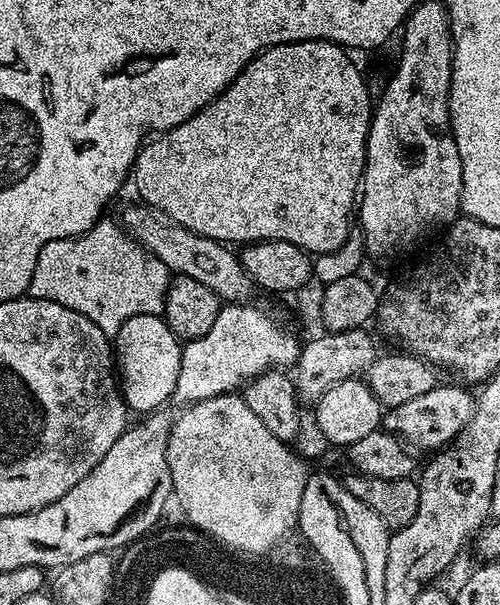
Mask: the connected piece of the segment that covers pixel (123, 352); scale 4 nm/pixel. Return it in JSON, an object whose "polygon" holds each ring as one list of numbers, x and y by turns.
{"polygon":[[136,314,128,318,112,338,112,351,122,398,131,413,149,414,161,409,165,405,162,403,173,397,176,378,180,378,182,344,162,316]]}

